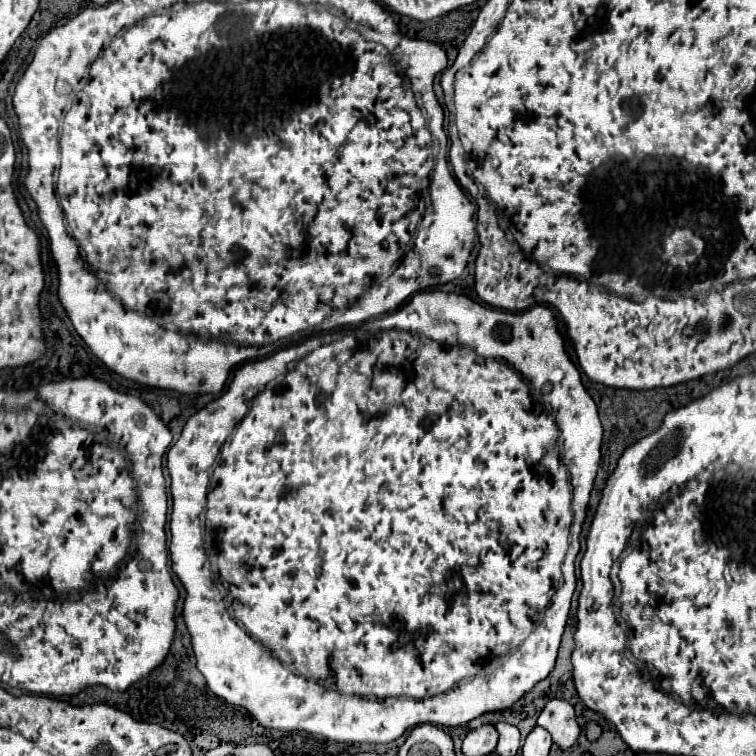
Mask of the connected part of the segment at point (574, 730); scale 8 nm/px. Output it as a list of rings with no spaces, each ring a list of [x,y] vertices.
[[[549,700],[539,714],[537,724],[551,734],[553,742],[561,750],[569,750],[581,736],[581,728],[575,720],[575,710],[565,700]]]

